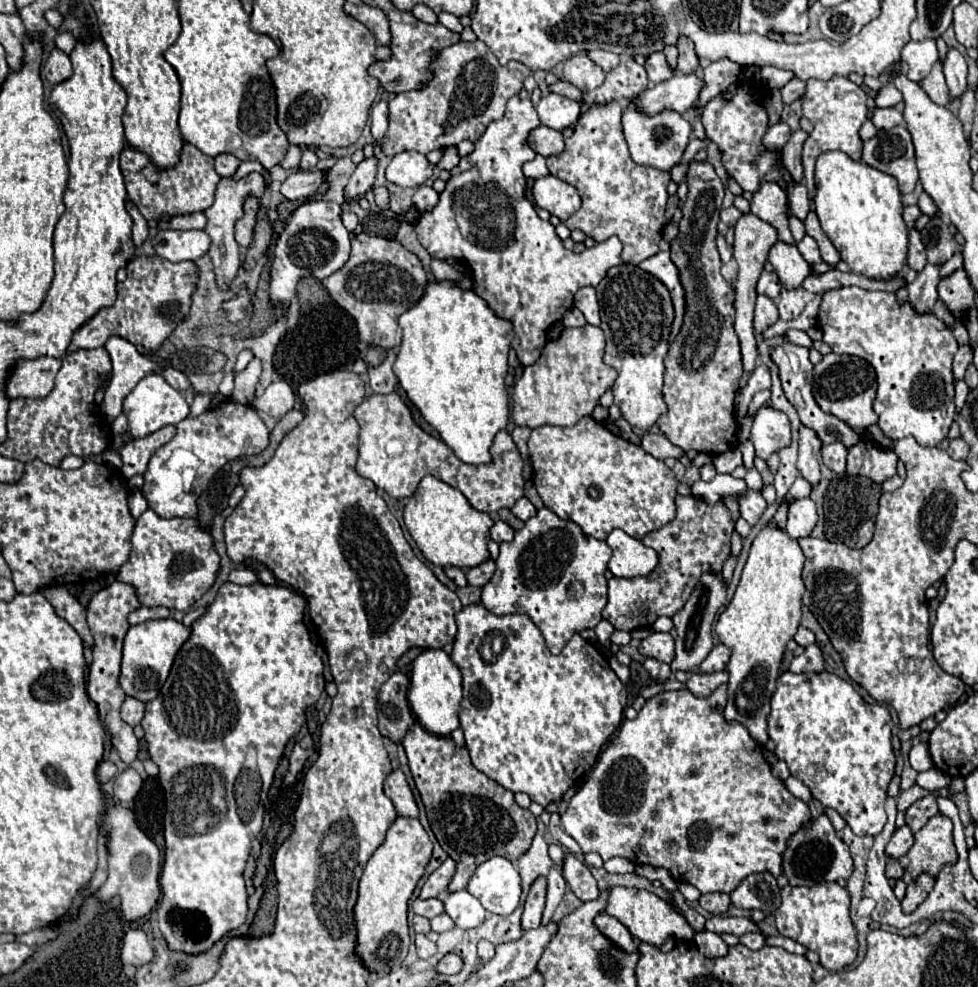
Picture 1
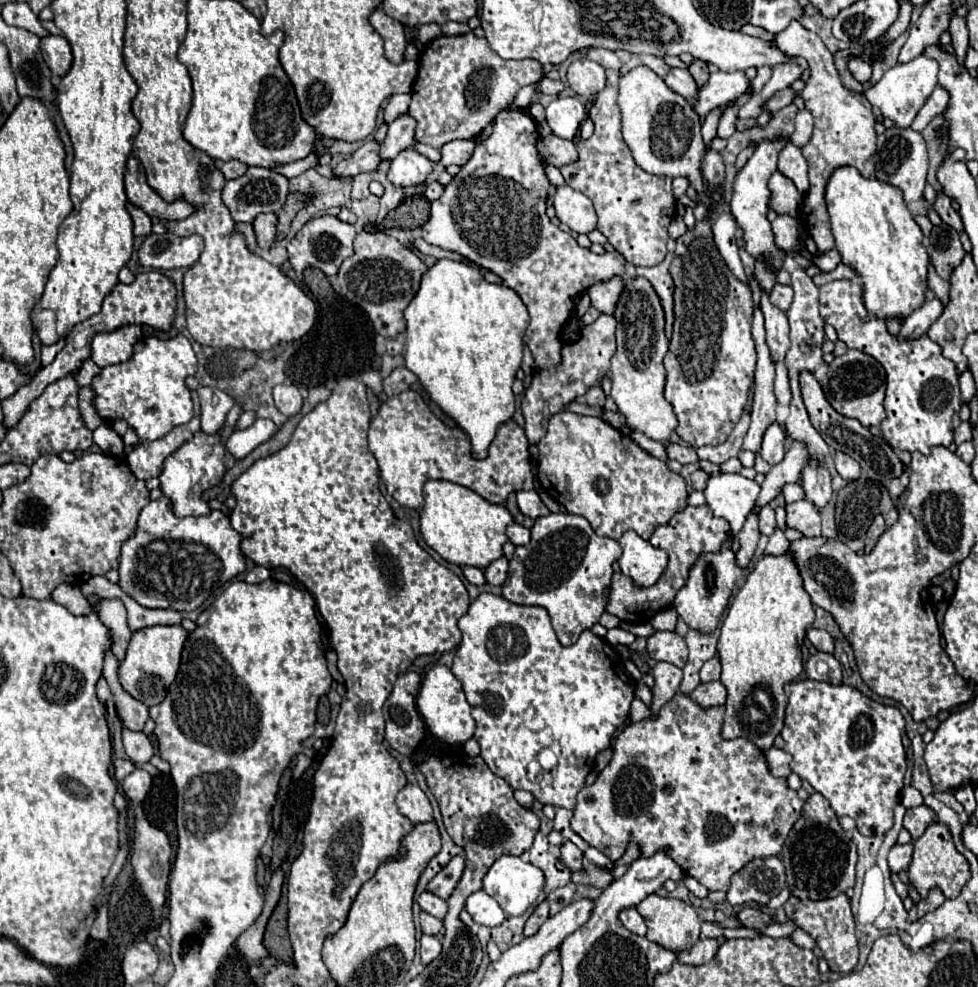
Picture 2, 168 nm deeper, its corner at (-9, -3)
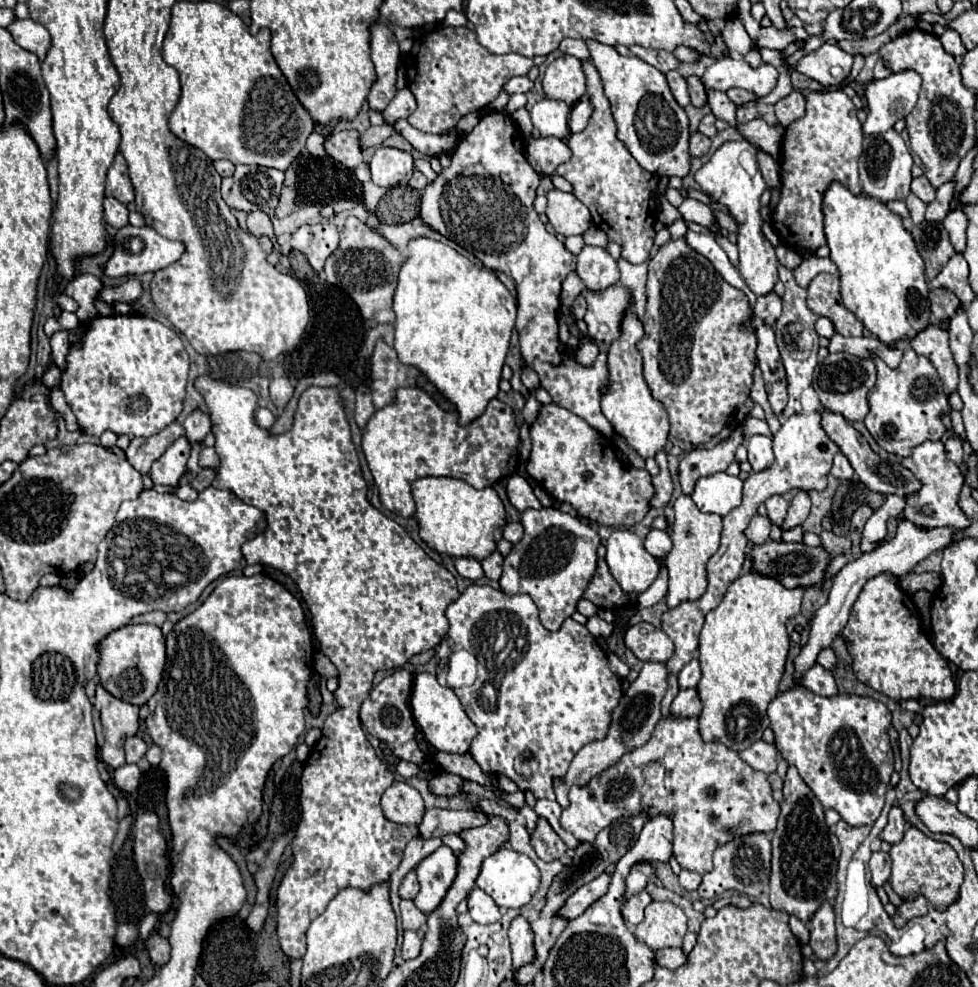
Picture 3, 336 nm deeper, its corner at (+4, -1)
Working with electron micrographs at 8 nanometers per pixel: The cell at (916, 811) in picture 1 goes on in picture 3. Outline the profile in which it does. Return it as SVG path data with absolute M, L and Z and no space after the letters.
M895 805L891 811L889 811L889 823L885 825L885 829L879 833L879 839L881 841L887 841L887 843L899 843L901 837L903 837L903 831L905 831L905 819L903 819L903 811Z

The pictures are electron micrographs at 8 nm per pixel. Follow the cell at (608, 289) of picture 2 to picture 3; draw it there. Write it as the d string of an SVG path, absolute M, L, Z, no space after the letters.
M585 245L577 255L577 273L587 289L605 289L619 281L617 261L603 247Z

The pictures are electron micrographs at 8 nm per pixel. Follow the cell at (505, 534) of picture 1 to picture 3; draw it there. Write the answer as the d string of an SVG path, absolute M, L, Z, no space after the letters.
M507 523L505 529L503 529L503 539L511 541L511 543L517 543L521 541L523 537L523 525L521 523Z

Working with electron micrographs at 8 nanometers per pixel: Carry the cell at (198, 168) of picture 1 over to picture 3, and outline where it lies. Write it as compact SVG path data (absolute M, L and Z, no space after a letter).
M121 153L115 155L115 161L113 161L113 165L111 165L109 173L107 173L105 191L107 191L107 195L113 195L123 205L131 203L133 197L135 197L133 185L129 181L129 173L127 173L127 163L125 163Z

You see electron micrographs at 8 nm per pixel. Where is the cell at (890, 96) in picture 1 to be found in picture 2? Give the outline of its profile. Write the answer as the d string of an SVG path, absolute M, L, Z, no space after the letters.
M922 53L916 59L912 59L908 63L898 63L896 67L886 71L884 77L876 85L872 85L870 89L864 91L864 95L868 97L868 101L874 107L878 107L882 111L884 117L892 119L896 123L896 127L910 127L918 109L926 103L928 95L938 85L936 77L938 77L938 61L932 57L926 57Z

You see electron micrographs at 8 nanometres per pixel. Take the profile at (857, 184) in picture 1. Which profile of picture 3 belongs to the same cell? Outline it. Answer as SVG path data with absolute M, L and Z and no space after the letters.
M841 183L829 185L823 215L831 261L839 269L843 305L887 347L927 329L931 311L925 263L901 217L877 199L849 193Z

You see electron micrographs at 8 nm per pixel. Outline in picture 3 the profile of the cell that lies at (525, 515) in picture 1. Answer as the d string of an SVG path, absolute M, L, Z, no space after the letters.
M517 473L507 477L507 497L511 501L513 507L517 507L521 513L525 509L541 509L539 499L533 493L533 487L529 485L529 481Z

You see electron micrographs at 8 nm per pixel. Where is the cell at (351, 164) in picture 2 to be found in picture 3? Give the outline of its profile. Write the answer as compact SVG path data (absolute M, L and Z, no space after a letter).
M383 123L383 125L377 125L377 127L369 127L363 135L361 135L361 147L369 147L369 145L381 145L387 137L391 135L397 135L397 129L389 123Z

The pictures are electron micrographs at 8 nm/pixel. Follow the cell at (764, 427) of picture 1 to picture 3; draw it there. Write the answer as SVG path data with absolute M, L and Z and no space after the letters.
M753 435L747 441L747 451L749 451L749 463L753 467L753 471L765 471L773 461L773 449L771 449L771 437L763 437L763 435Z

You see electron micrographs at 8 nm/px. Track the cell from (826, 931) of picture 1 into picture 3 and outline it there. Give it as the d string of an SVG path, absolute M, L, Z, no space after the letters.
M823 903L821 909L815 913L813 921L807 923L811 931L811 949L817 959L827 961L837 951L837 937L835 937L835 913L829 903Z

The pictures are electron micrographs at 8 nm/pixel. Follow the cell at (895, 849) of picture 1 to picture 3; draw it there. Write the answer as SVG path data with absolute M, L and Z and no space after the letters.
M877 851L869 859L869 869L871 869L871 885L881 887L887 883L891 875L891 865L889 865L889 855L883 851Z

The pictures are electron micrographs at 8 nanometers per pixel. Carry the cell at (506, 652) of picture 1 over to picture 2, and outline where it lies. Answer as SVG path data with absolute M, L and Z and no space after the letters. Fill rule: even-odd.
M482 593L468 609L466 615L460 617L458 621L458 627L462 631L462 643L458 645L456 649L456 657L454 657L454 665L452 665L452 673L462 681L464 685L464 693L466 693L466 699L468 703L472 705L472 717L476 721L476 733L474 733L474 739L478 741L480 745L480 757L486 761L486 765L490 767L490 771L498 777L502 777L506 783L512 785L512 789L524 789L524 791L530 791L534 795L534 799L538 799L542 805L554 805L554 807L564 807L564 809L574 809L576 807L576 795L578 791L584 787L584 781L586 781L586 775L594 769L596 765L596 755L604 749L610 747L616 731L620 727L624 727L626 719L628 719L628 713L630 713L630 703L634 699L634 689L636 689L636 683L632 677L626 675L622 663L618 661L614 649L600 637L596 637L592 631L584 631L578 639L578 643L570 645L570 647L562 647L556 639L556 633L550 625L550 617L546 613L546 609L542 607L526 607L526 605L516 605L516 603L510 603L506 601L504 597L498 597L498 595L492 595L492 593ZM552 743L560 743L562 747L562 755L560 755L560 761L556 765L556 771L554 773L554 779L550 785L540 785L540 783L532 783L526 775L526 767L528 763L546 747L550 747Z

